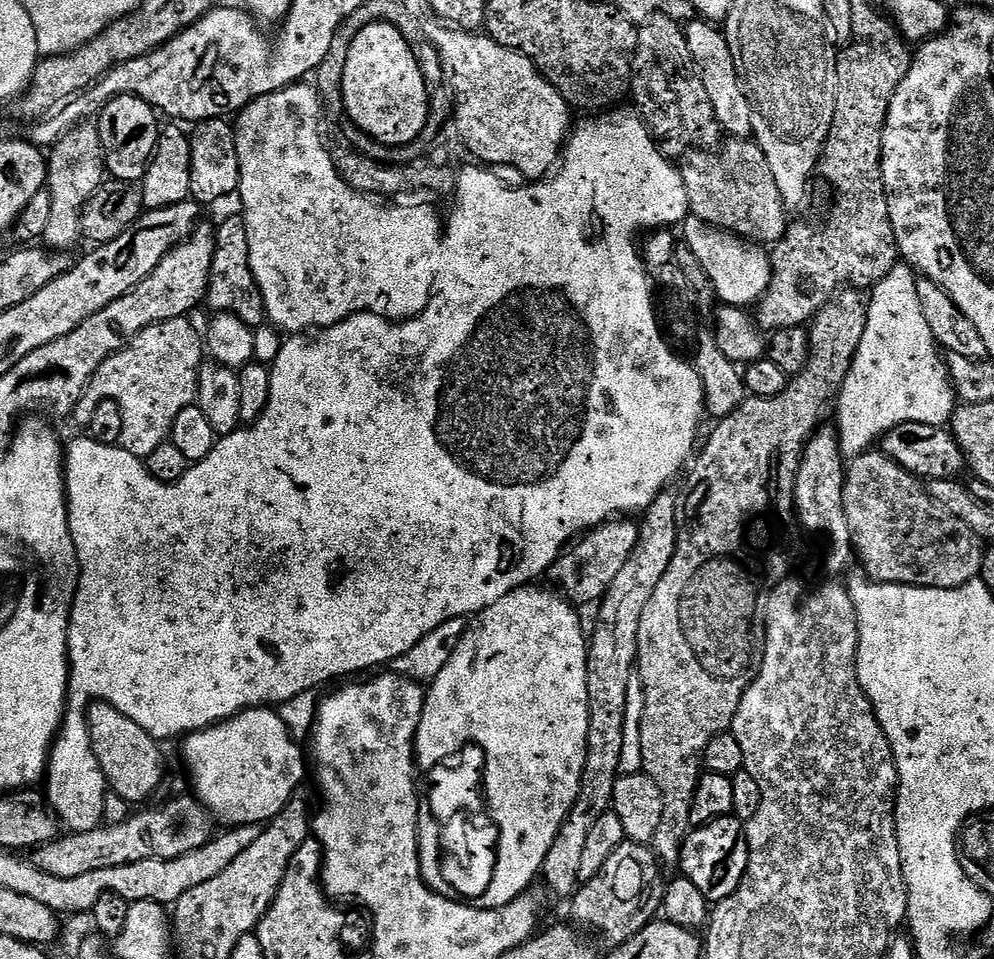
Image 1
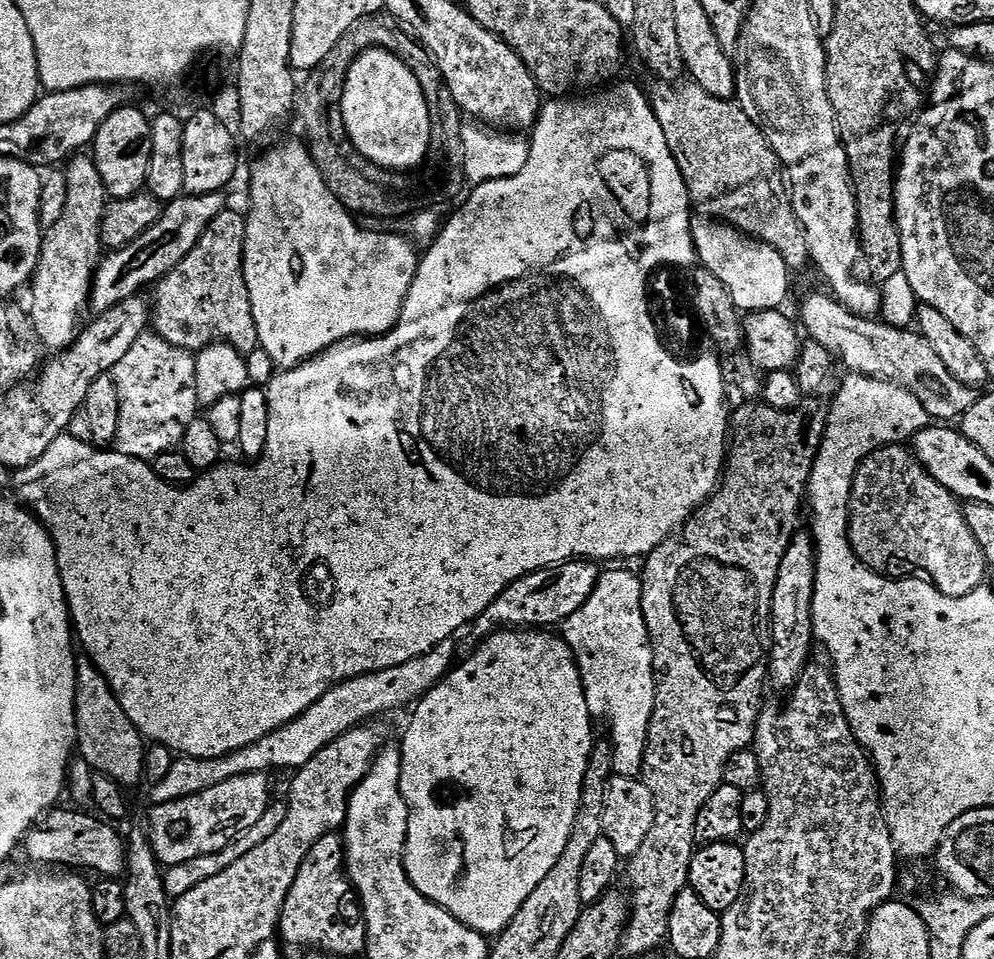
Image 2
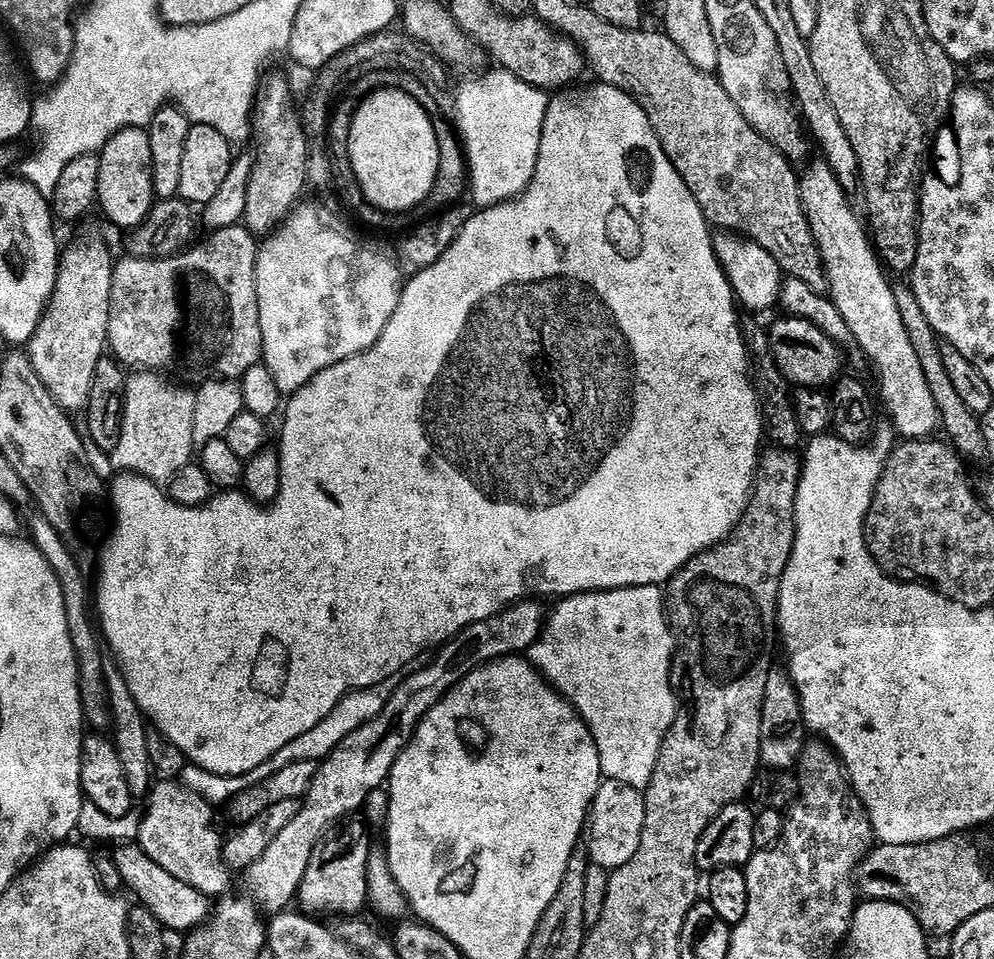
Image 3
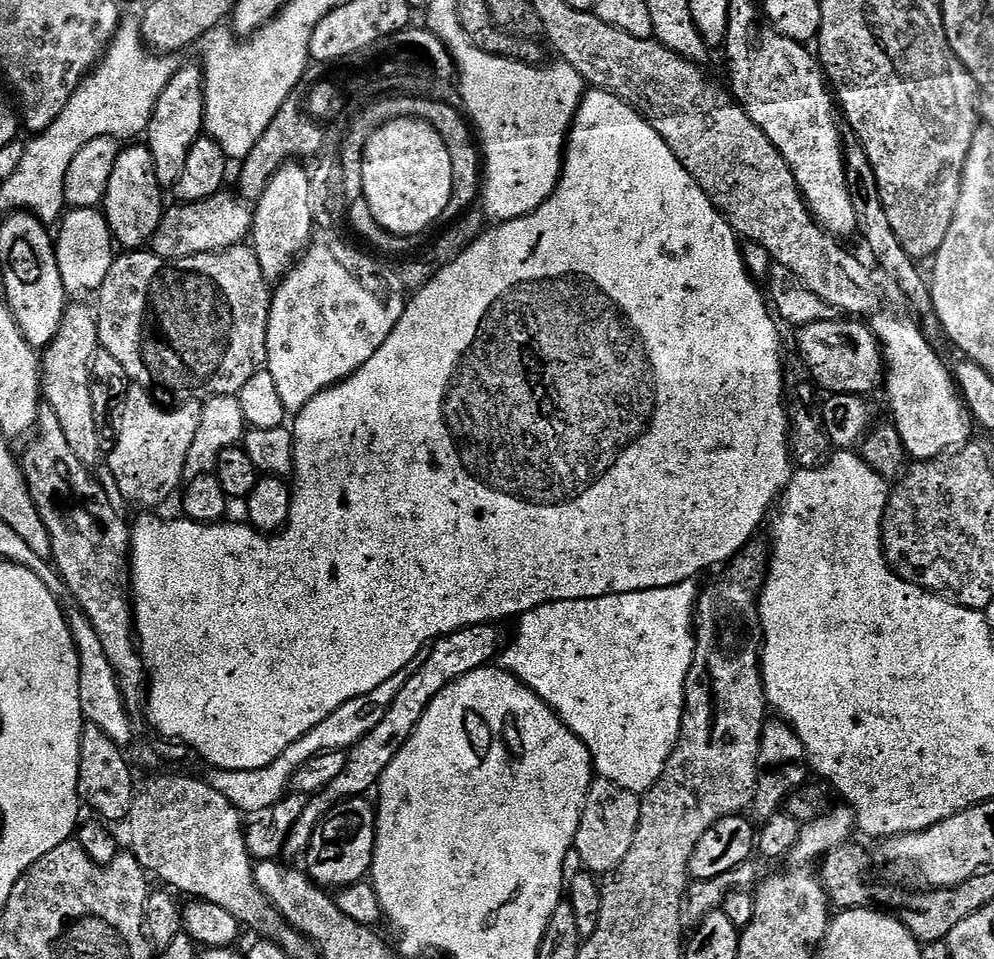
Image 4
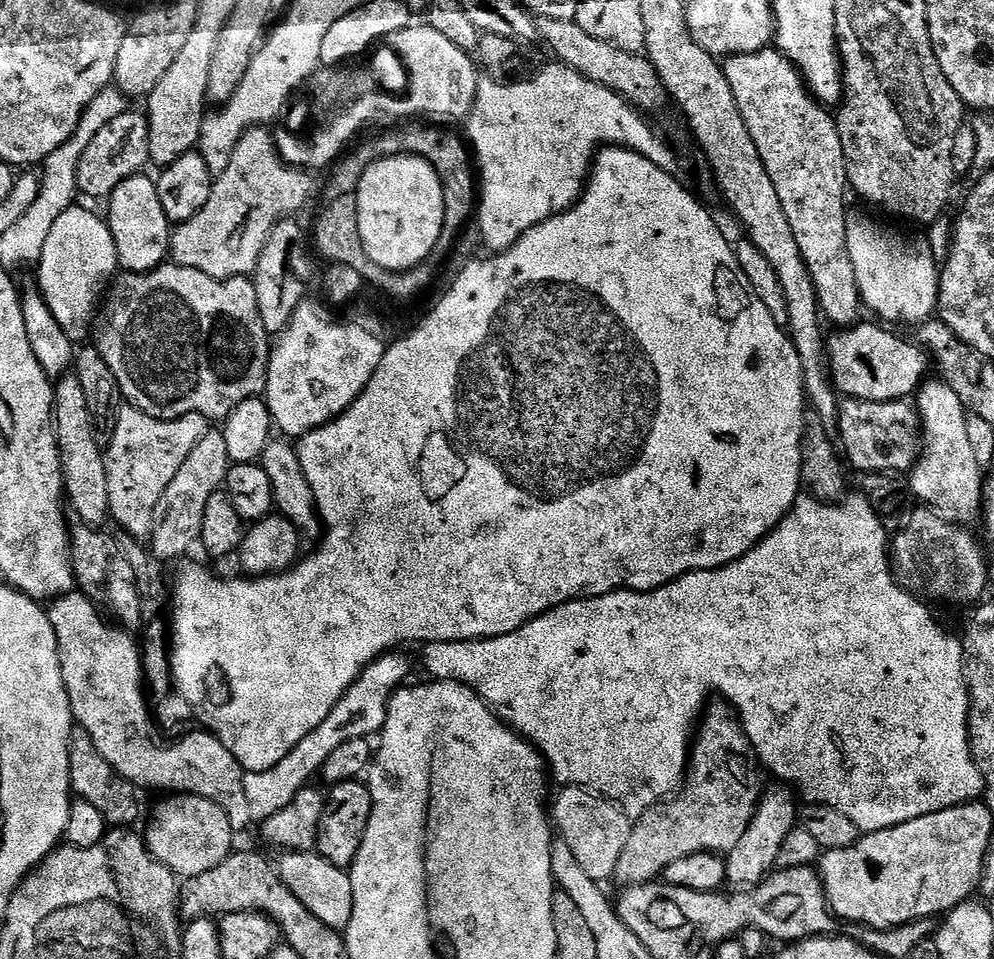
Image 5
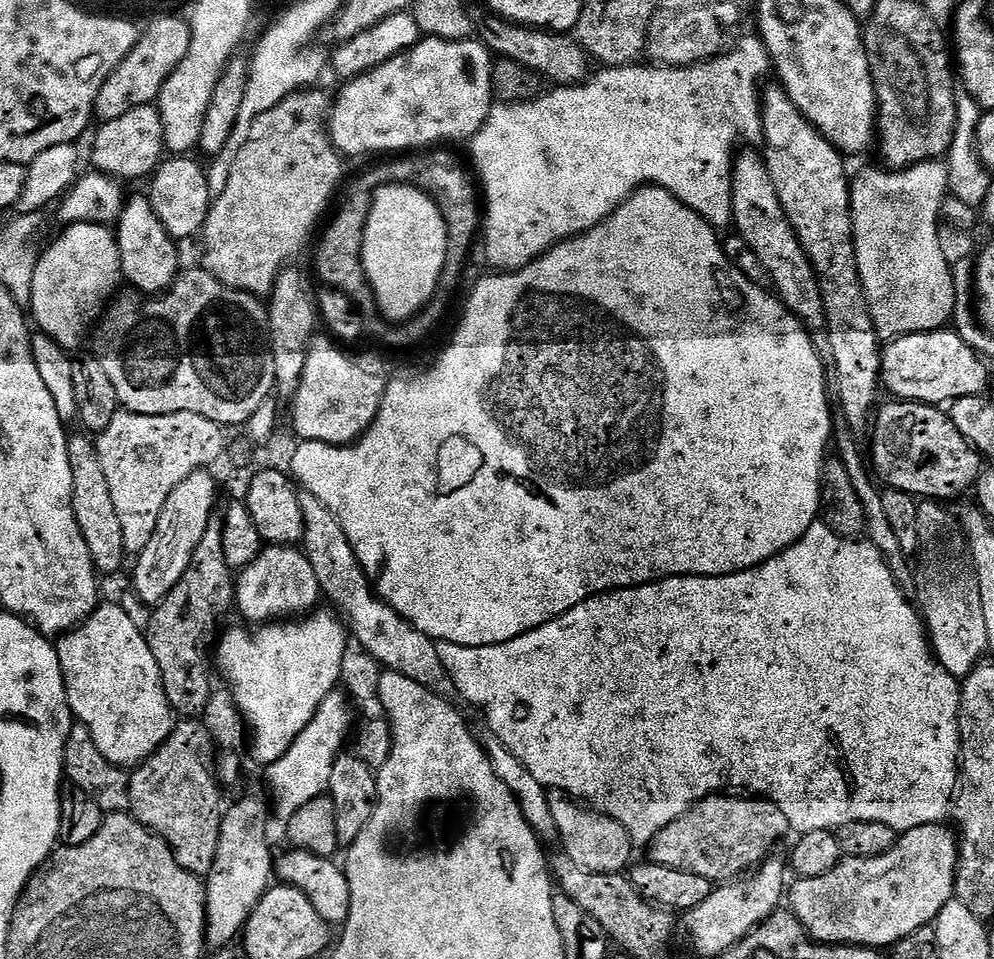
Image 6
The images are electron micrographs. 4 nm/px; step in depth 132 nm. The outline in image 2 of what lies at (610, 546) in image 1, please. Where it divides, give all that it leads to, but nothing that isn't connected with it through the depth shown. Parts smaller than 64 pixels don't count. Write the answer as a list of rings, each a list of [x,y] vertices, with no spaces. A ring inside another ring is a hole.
[[[587,558],[568,560],[552,568],[531,572],[523,580],[515,580],[471,625],[470,631],[477,641],[493,636],[497,630],[548,630],[563,625],[594,594],[594,586],[600,581],[602,571],[599,563]]]

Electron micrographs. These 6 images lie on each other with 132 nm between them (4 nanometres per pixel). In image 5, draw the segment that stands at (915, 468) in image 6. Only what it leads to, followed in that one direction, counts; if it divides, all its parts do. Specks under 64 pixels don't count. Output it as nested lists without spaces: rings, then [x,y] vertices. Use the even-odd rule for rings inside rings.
[[[841,399],[836,432],[843,459],[860,474],[908,474],[921,456],[920,415],[907,399],[886,402]]]

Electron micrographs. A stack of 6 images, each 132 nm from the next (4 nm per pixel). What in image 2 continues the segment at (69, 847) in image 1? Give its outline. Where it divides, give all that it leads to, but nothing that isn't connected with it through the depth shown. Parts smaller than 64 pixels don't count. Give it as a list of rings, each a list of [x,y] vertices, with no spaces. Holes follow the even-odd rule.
[[[247,772],[224,780],[218,786],[210,786],[210,790],[202,790],[202,794],[190,794],[153,807],[146,827],[157,861],[164,866],[181,864],[190,862],[190,858],[202,858],[202,854],[214,854],[222,850],[222,846],[230,846],[242,830],[255,826],[273,804],[270,777],[268,772]]]

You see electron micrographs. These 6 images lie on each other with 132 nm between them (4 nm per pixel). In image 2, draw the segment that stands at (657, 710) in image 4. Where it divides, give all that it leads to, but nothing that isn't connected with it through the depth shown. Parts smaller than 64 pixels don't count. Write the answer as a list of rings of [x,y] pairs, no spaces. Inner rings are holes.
[[[616,568],[613,572],[601,571],[600,581],[594,586],[594,594],[562,625],[564,640],[572,648],[580,677],[584,683],[584,693],[588,709],[594,714],[608,711],[608,728],[616,732],[614,739],[614,768],[620,774],[636,774],[643,769],[644,751],[648,745],[650,718],[656,705],[656,675],[652,657],[652,640],[648,637],[646,618],[642,614],[641,577],[632,572]]]

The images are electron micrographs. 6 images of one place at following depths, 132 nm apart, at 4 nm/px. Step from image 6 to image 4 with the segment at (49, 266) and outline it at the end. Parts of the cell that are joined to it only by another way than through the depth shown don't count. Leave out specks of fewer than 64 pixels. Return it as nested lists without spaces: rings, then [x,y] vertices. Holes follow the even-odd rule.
[[[95,208],[69,209],[61,219],[57,231],[56,261],[62,274],[64,291],[67,295],[80,298],[82,294],[99,291],[114,259],[114,237],[108,228],[103,211]]]

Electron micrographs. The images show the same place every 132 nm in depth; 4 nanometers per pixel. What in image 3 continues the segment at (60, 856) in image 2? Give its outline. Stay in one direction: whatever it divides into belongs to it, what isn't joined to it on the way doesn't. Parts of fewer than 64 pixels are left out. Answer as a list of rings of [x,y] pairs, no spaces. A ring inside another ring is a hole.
[[[128,842],[117,847],[114,859],[118,870],[124,879],[124,888],[132,891],[137,896],[143,907],[149,908],[158,918],[158,922],[169,933],[184,932],[191,933],[201,927],[210,916],[210,900],[194,886],[187,885],[181,879],[174,878],[167,870],[162,870],[157,862],[147,856],[136,842]],[[209,904],[209,908],[208,908]]]

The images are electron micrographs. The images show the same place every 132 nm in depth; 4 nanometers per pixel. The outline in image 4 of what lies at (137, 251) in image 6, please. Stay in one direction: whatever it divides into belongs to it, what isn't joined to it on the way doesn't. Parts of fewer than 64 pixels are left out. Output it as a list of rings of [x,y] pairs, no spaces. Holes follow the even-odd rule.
[[[132,142],[121,147],[118,162],[114,162],[114,170],[110,173],[110,186],[106,186],[102,211],[108,220],[108,228],[115,243],[121,244],[124,250],[140,250],[151,241],[158,230],[160,220],[166,211],[166,203],[160,195],[162,189],[156,171],[154,158],[150,154],[147,143]]]

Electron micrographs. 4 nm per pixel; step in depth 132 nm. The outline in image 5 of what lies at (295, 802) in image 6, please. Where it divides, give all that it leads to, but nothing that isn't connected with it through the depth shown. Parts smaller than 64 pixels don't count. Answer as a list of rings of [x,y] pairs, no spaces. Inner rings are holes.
[[[385,654],[375,661],[333,706],[326,722],[306,734],[306,738],[302,738],[302,742],[298,742],[298,746],[294,746],[294,750],[290,750],[290,754],[278,762],[278,766],[261,772],[244,773],[247,805],[250,806],[253,821],[262,822],[270,818],[270,814],[278,814],[278,810],[290,806],[296,795],[309,787],[311,780],[308,779],[319,773],[326,758],[330,758],[330,754],[334,754],[342,742],[350,742],[350,738],[372,738],[379,733],[388,717],[388,700],[412,672],[411,662],[404,656],[396,655],[400,654]]]

